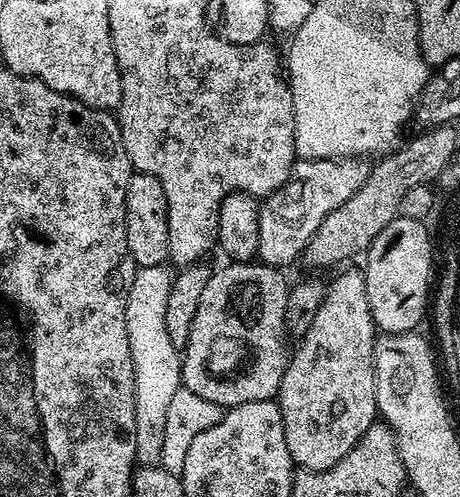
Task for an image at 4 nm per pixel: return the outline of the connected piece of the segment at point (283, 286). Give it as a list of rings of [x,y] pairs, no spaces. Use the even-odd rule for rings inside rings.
[[[235,261],[225,262],[225,267],[216,267],[212,272],[210,281],[206,281],[206,289],[202,289],[202,297],[198,297],[198,313],[194,313],[194,325],[190,325],[190,337],[188,343],[182,348],[182,362],[180,365],[180,377],[182,386],[190,389],[190,393],[198,393],[198,397],[206,397],[206,401],[214,401],[222,409],[246,405],[254,401],[275,400],[280,393],[282,377],[288,368],[290,360],[290,332],[286,325],[286,301],[290,294],[288,283],[284,280],[285,272],[278,267],[269,267],[267,263],[249,261],[237,263]]]

